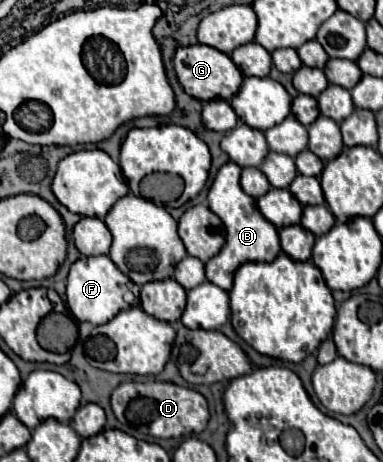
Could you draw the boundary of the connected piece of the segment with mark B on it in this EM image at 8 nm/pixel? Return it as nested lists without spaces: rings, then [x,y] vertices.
[[[228,161],[226,165],[220,167],[210,191],[208,191],[208,203],[210,209],[222,219],[226,227],[226,245],[222,251],[212,257],[206,263],[206,279],[224,291],[232,289],[234,281],[234,271],[246,263],[246,261],[274,261],[276,255],[280,253],[280,239],[278,239],[278,229],[262,217],[262,213],[256,209],[256,201],[246,195],[240,187],[240,167]]]

